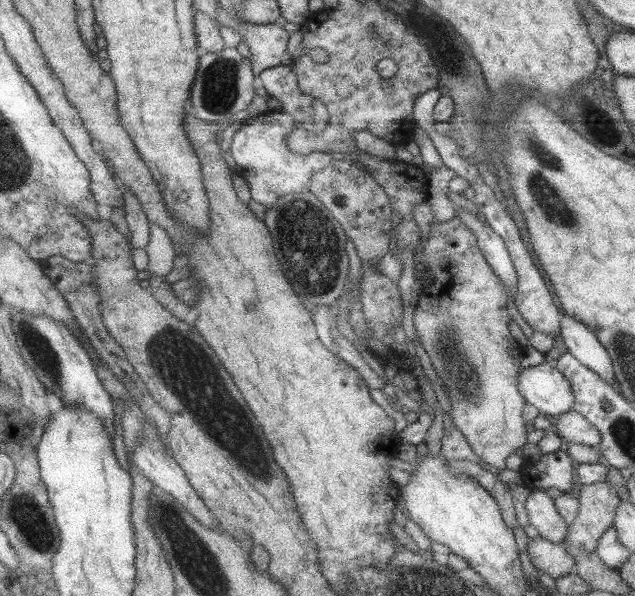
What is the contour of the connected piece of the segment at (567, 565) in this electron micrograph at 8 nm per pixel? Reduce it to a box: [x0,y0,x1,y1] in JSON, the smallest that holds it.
[527,537,576,578]

